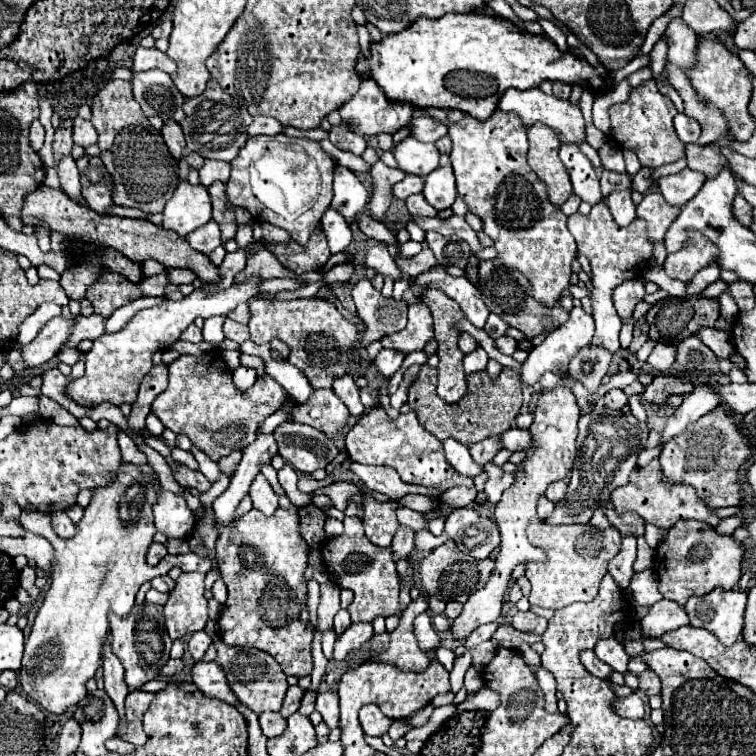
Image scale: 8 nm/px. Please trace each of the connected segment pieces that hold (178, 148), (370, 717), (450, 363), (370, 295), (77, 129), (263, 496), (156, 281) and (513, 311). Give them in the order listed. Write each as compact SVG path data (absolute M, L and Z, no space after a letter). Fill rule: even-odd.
M170 121L168 125L162 127L162 137L164 137L164 143L168 147L168 151L172 153L172 157L176 161L180 161L184 157L184 151L186 151L186 141L184 141L184 133L180 129L180 125L176 121Z
M370 703L370 705L364 705L360 709L360 725L364 729L366 735L374 735L374 737L382 737L390 725L392 725L392 719L388 719L380 709L378 705Z
M424 289L422 297L420 297L422 303L426 303L432 311L432 317L434 317L434 337L438 341L438 357L440 357L440 363L438 363L438 383L436 383L436 393L440 399L444 399L446 403L458 403L468 391L468 385L466 385L466 379L464 379L464 371L462 371L462 359L464 359L464 353L460 351L458 347L458 337L462 335L462 331L456 327L460 321L466 319L464 311L460 309L460 305L446 297L440 289Z
M368 279L354 283L352 299L360 319L366 323L366 331L362 335L364 345L406 327L408 305L394 299L384 299Z
M76 117L74 119L74 143L86 149L86 147L94 145L96 141L98 141L98 135L96 135L94 125L82 117Z
M258 475L250 487L250 499L254 503L254 509L262 511L264 515L272 515L278 507L278 495L274 493L272 485L264 475Z
M160 273L160 275L154 275L154 277L148 277L148 279L142 279L138 281L138 289L142 293L142 297L148 297L148 295L164 295L164 285L168 283L166 279L166 273Z
M480 261L480 265L478 265L478 277L480 277L480 283L482 283L482 299L488 305L488 309L492 313L504 315L504 319L512 327L516 327L522 333L526 333L526 339L532 339L534 335L542 333L540 317L544 317L544 315L550 315L550 317L556 319L554 327L560 327L568 319L568 311L564 311L560 305L556 305L554 309L544 309L538 301L534 301L530 297L530 285L526 283L528 279L524 275L516 273L516 271L500 269L500 267L496 267L494 261Z

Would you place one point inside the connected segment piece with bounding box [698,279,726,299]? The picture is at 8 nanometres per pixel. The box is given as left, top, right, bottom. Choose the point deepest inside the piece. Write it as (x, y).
(712, 291)

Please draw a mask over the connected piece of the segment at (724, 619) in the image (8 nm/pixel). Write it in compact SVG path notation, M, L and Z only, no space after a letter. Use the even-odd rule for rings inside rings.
M714 589L702 597L690 597L684 605L690 625L708 629L722 645L732 645L742 637L746 591Z

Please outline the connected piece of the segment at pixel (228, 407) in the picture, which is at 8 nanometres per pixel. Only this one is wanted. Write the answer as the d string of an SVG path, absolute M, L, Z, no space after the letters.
M216 353L202 357L182 355L168 365L170 381L154 403L152 413L174 433L184 433L194 447L204 451L212 461L220 461L234 449L244 449L256 439L256 427L268 415L272 415L282 401L288 397L284 387L278 385L270 375L256 379L254 387L240 391L232 383L232 371L224 359Z

